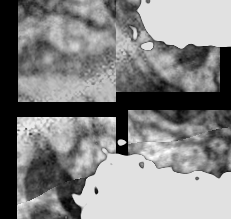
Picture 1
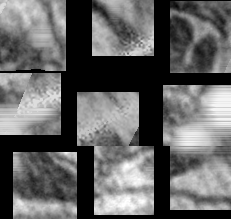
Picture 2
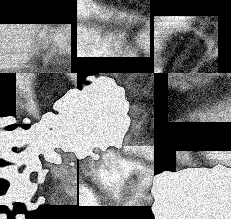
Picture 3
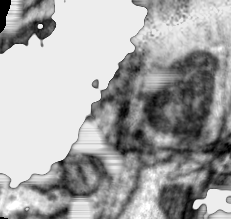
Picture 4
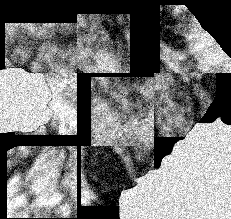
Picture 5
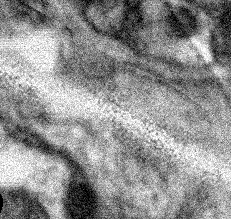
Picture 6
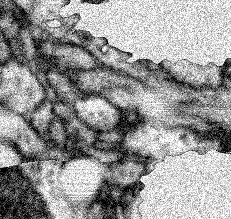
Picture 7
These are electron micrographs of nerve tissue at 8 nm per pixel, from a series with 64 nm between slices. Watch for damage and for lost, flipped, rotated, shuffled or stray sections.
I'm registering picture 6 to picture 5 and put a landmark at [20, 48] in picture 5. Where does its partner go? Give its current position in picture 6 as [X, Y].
[204, 190]

